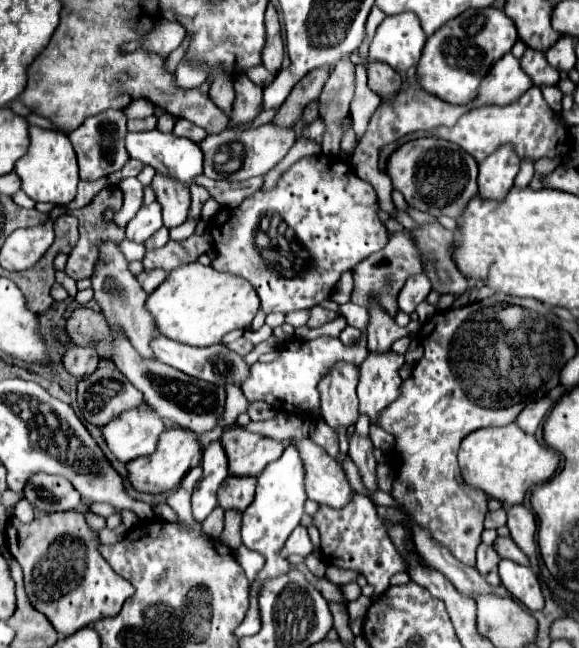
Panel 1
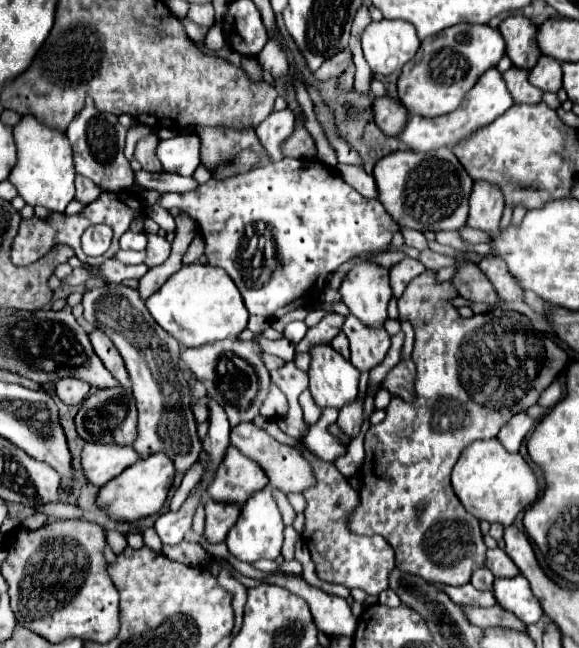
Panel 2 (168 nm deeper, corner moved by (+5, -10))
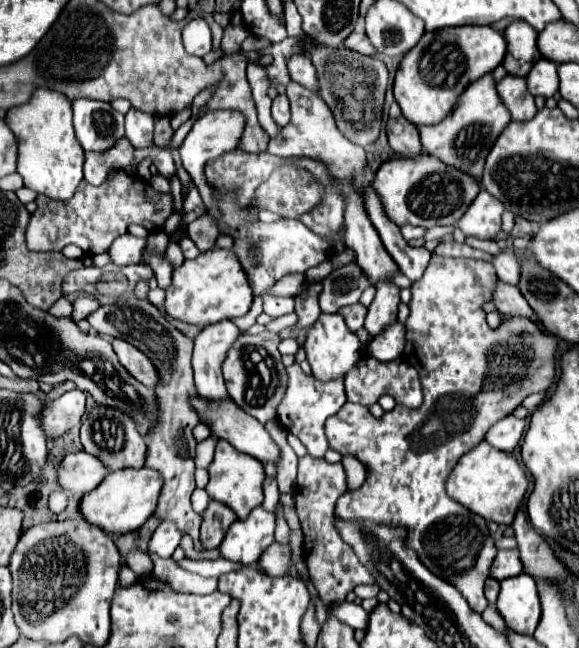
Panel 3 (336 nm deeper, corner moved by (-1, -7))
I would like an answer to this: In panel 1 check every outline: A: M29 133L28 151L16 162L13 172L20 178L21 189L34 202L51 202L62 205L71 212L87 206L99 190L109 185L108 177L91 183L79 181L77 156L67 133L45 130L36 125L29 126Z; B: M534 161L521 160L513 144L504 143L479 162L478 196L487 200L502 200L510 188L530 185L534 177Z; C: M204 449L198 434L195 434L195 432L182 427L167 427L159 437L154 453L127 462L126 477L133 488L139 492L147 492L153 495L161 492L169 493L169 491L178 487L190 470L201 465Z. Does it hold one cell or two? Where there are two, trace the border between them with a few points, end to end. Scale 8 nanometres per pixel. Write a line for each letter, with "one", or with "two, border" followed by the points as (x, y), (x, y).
A: two, border (79, 181), (76, 184), (75, 195), (64, 206)
B: two, border (521, 160), (514, 178), (515, 184)
C: one

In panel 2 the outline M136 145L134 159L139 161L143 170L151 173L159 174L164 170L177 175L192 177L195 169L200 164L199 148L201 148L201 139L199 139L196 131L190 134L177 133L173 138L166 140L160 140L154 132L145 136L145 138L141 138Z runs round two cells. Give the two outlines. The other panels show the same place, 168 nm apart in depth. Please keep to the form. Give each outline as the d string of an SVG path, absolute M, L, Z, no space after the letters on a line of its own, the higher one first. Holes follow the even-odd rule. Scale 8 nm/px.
M196 131L190 134L177 133L173 138L160 140L156 154L164 171L192 177L200 164L199 148L201 139Z
M154 132L145 136L145 138L141 138L137 142L134 151L134 159L139 161L142 169L156 174L163 171L161 161L156 154L158 142L160 142L160 139L156 136L156 132Z

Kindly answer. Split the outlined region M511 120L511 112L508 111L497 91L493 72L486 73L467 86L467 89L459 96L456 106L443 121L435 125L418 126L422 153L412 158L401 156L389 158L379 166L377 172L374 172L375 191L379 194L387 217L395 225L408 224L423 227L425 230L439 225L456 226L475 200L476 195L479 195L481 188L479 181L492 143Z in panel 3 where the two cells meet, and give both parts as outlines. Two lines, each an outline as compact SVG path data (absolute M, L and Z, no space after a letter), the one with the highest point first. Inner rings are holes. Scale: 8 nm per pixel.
M493 72L486 73L467 86L459 96L456 106L443 121L435 125L418 126L422 152L442 159L447 166L458 167L459 170L473 175L480 181L485 158L491 150L492 143L511 120L511 112L508 111L497 91Z
M427 152L417 157L404 158L395 156L379 166L374 172L375 191L382 201L383 210L395 225L414 225L425 230L439 225L456 226L459 219L479 195L480 182L471 174L458 167L447 166Z

